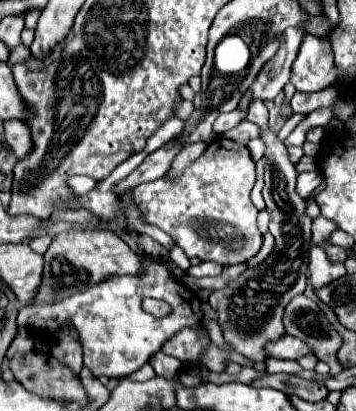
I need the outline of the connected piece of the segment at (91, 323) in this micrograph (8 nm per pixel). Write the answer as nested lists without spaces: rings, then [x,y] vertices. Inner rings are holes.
[[[143,260],[143,276],[115,276],[83,294],[75,294],[57,304],[33,304],[19,310],[17,324],[27,326],[35,336],[53,336],[61,326],[71,324],[77,328],[83,344],[83,360],[91,372],[109,378],[121,378],[137,372],[149,358],[163,348],[163,344],[183,328],[201,328],[201,298],[187,290],[181,282],[169,276],[165,262]],[[145,296],[159,298],[171,304],[173,312],[165,318],[153,318],[143,312],[141,300]]]

